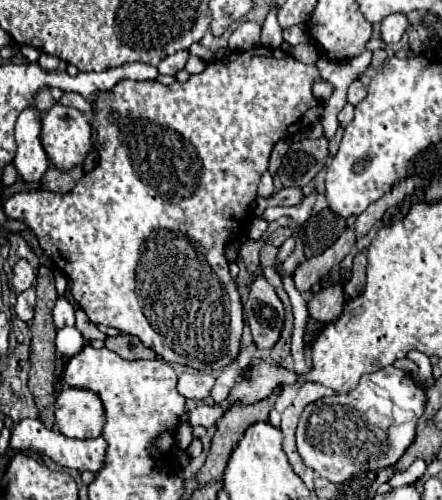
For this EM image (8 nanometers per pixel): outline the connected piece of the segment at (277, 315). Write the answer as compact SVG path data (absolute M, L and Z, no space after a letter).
M263 276L251 284L251 294L243 308L257 348L273 348L281 338L285 310L273 286Z

